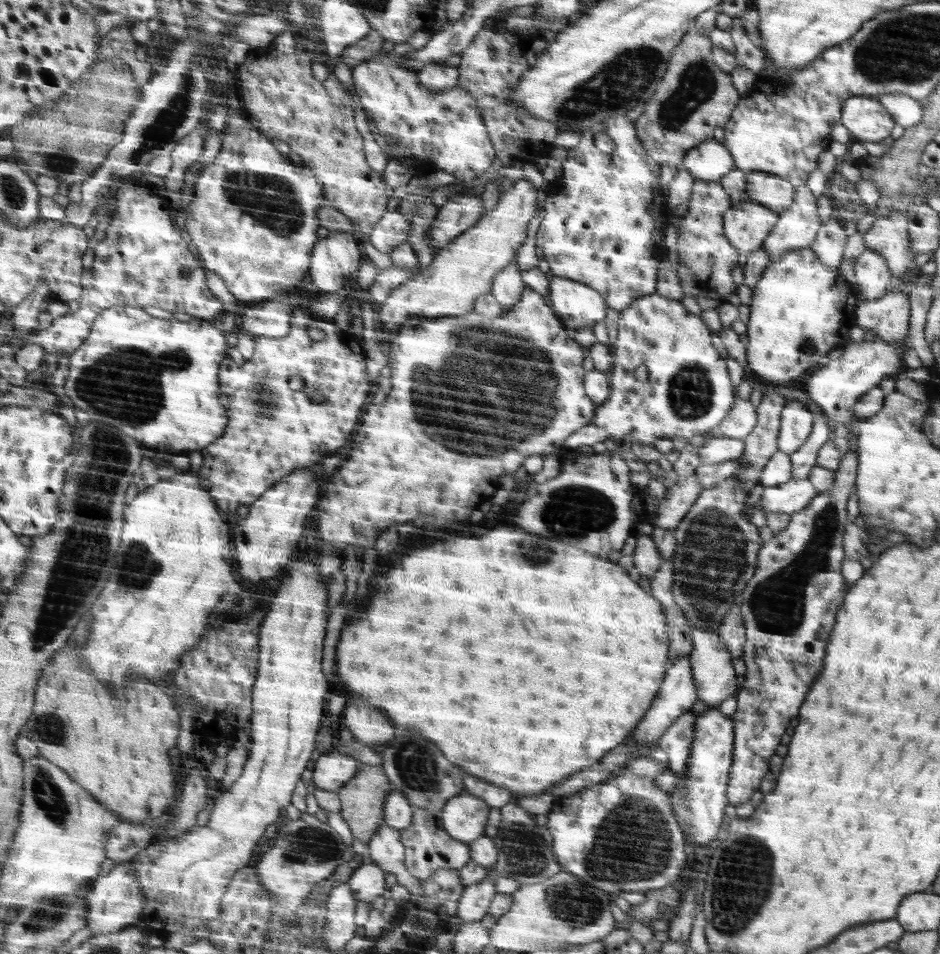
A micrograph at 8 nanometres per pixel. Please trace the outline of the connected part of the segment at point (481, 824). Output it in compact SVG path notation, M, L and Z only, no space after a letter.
M463 790L446 802L440 812L440 819L446 833L460 842L470 844L485 834L489 810L485 799Z

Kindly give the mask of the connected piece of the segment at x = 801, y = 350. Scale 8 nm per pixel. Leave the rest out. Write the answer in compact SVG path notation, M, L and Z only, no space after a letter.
M811 247L794 248L780 260L770 261L752 289L751 311L744 337L745 353L748 370L765 385L765 390L772 389L770 385L784 385L804 374L810 366L816 366L822 356L850 340L848 332L857 323L857 316L854 316L857 296L852 294L848 281L839 275L838 268L824 266Z

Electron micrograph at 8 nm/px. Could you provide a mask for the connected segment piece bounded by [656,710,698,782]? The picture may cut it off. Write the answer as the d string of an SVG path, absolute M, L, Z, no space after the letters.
M688 710L688 713L682 714L666 729L656 744L668 755L668 770L678 774L682 782L685 782L685 768L696 737L697 722L698 716Z

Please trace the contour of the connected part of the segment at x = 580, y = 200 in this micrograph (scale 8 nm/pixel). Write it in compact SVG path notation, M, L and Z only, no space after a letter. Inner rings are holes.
M624 114L590 126L579 137L578 145L567 149L568 160L562 163L561 180L545 190L544 216L535 244L549 262L550 276L586 283L604 295L610 308L622 311L640 297L658 294L660 264L669 251L664 230L671 220L670 194L662 190L662 184L666 184L666 166L650 158L646 146L638 140L634 121ZM602 133L614 142L616 149L612 153L604 153L591 145L594 136Z

